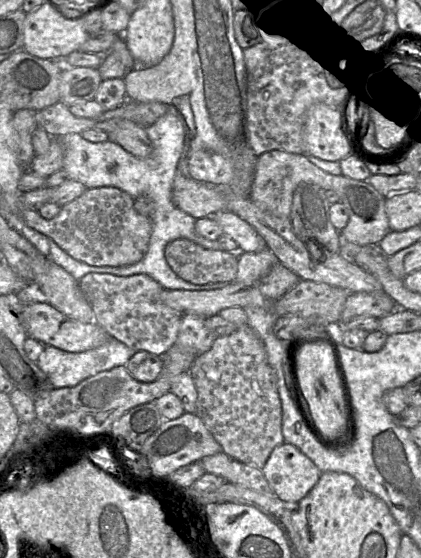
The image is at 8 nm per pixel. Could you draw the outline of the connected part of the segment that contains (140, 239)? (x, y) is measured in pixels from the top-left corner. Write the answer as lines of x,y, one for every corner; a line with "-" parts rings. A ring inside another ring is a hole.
99,187
86,191
70,203
61,206
61,211
51,220
41,217
34,209
23,207
21,216
25,223
39,233
52,239
72,258
91,266
126,266
139,262
146,254
152,234
152,221
134,208
135,198
116,187

